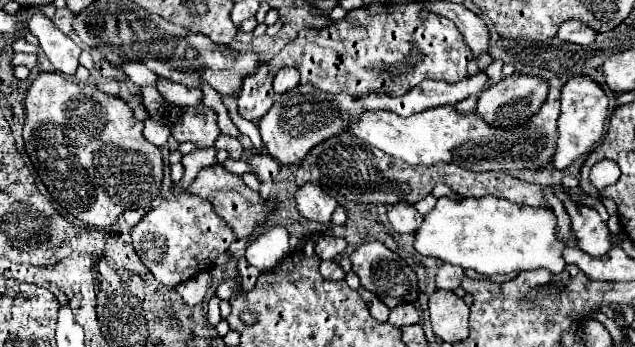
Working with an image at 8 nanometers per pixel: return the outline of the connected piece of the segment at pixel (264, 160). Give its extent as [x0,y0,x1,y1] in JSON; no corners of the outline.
[242,150,280,182]

